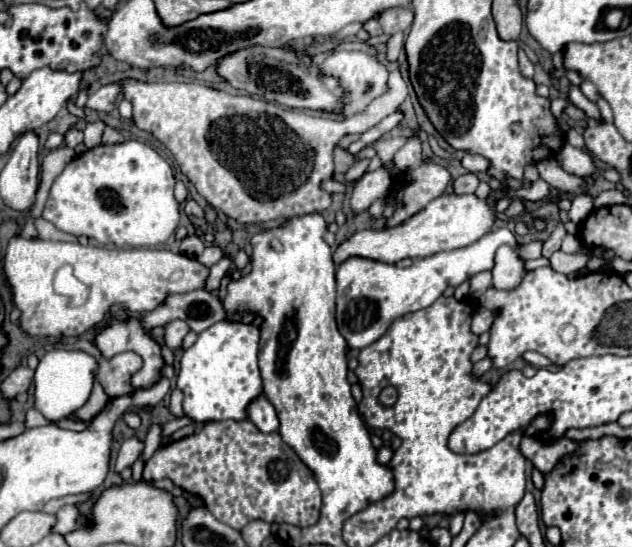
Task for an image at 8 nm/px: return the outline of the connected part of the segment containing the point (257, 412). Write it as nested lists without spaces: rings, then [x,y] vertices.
[[[256,398],[256,402],[252,402],[252,406],[248,406],[248,418],[258,426],[260,432],[270,434],[278,430],[278,414],[274,410],[274,406],[264,398]]]

